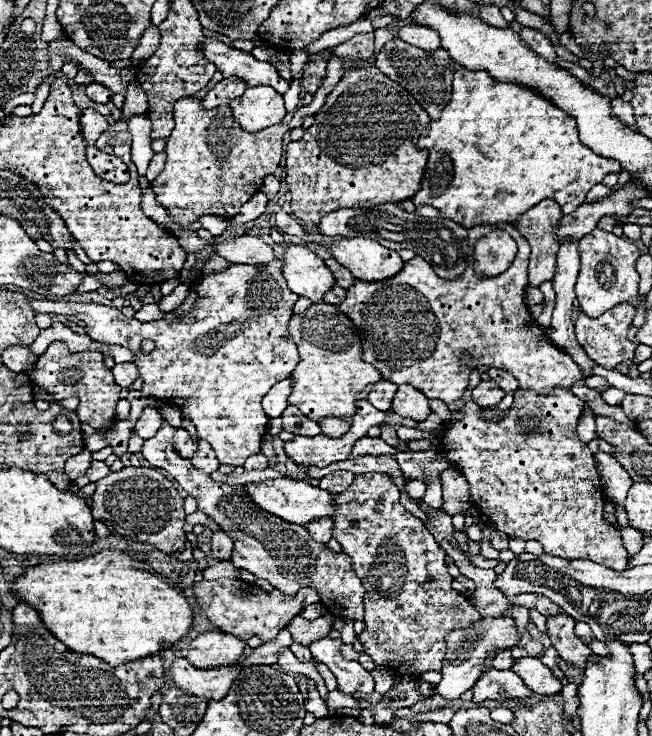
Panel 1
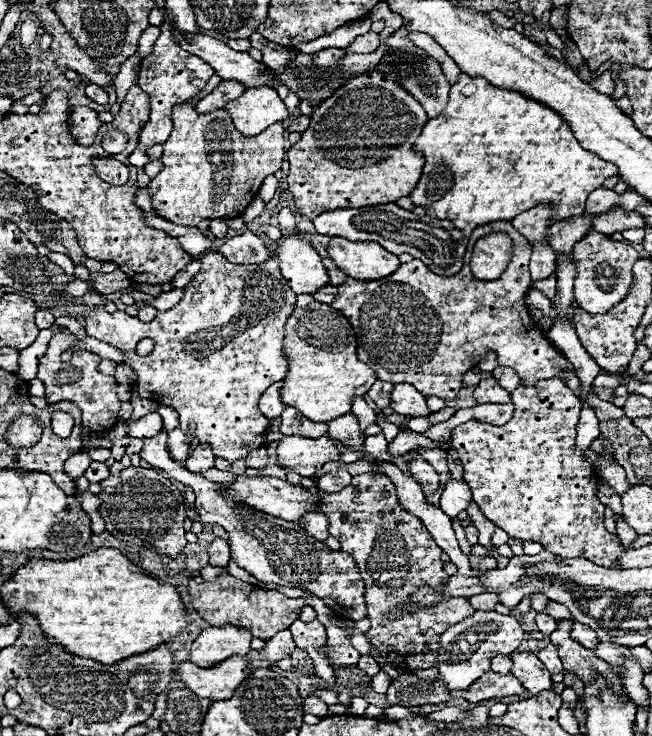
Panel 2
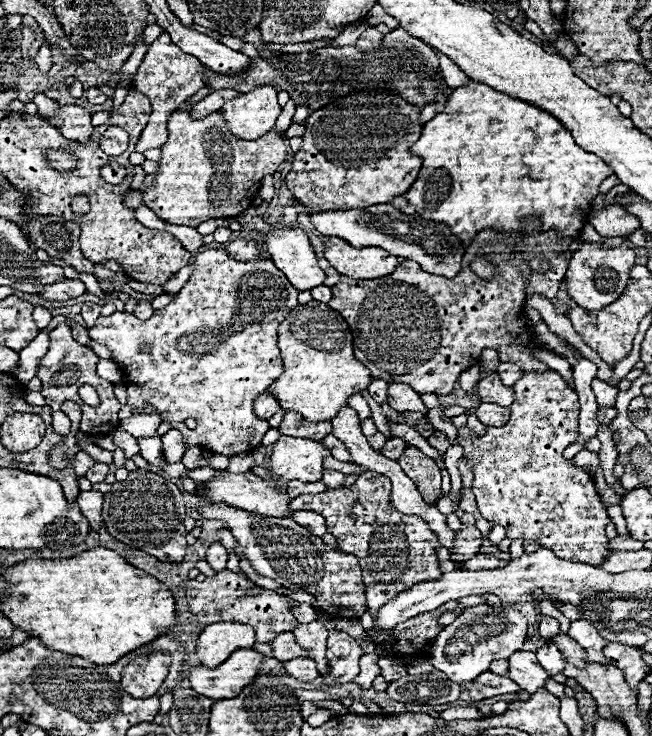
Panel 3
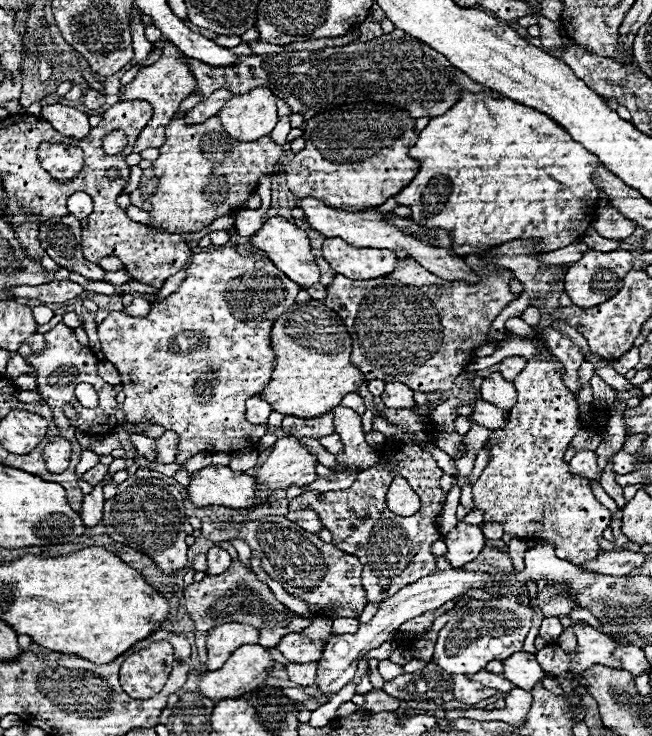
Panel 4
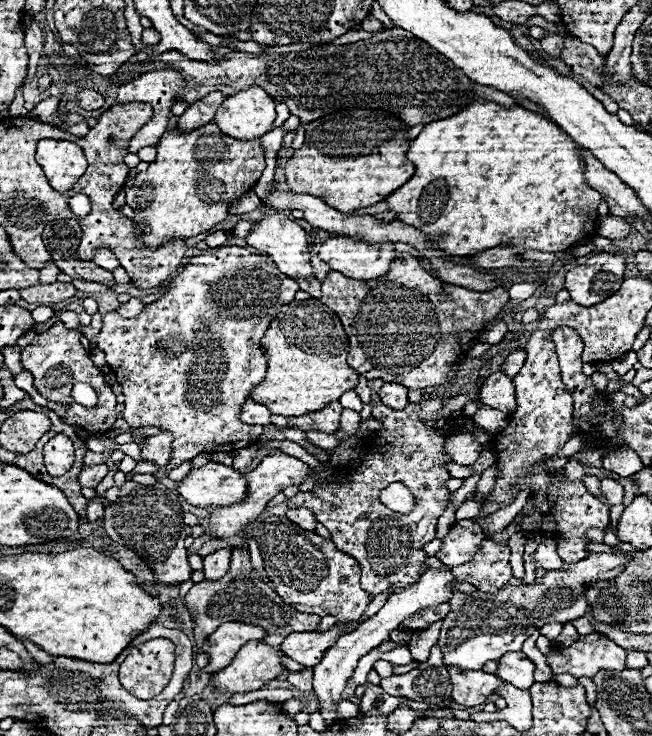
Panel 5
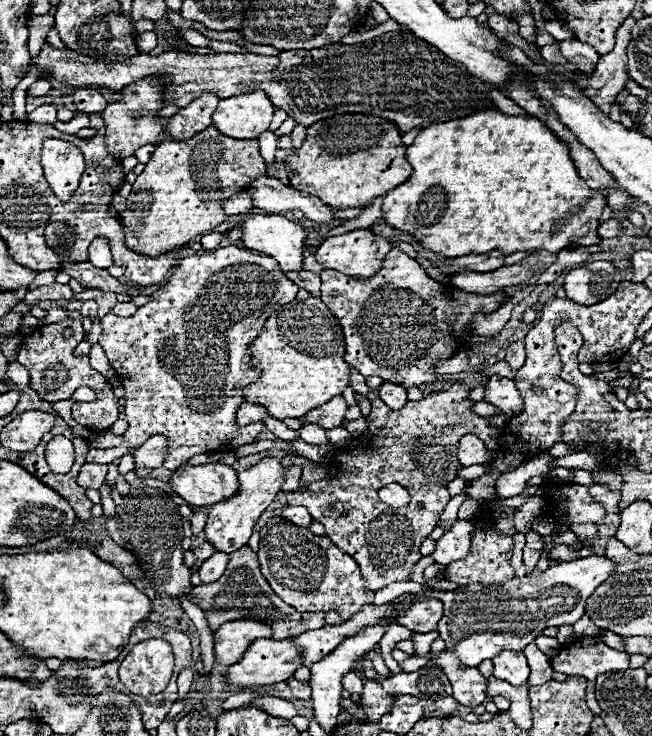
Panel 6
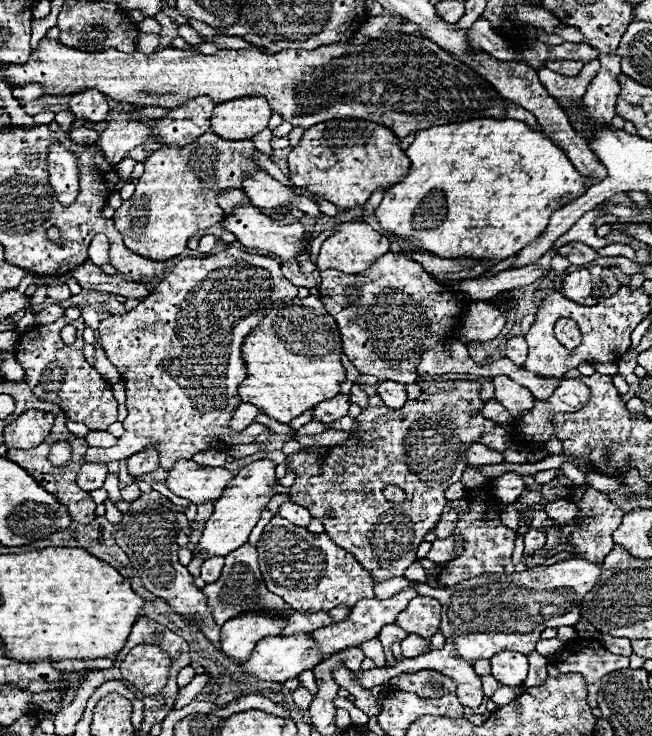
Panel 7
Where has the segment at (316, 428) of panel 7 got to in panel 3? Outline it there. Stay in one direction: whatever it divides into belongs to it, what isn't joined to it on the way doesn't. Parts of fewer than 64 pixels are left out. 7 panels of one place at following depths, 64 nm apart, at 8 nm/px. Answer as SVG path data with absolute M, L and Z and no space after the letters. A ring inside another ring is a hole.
M328 434L328 438L324 438L322 440L330 450L332 450L332 456L336 458L336 460L340 460L340 462L350 462L352 460L352 456L350 456L350 452L344 448L344 444L336 438L336 436L332 436L332 434Z

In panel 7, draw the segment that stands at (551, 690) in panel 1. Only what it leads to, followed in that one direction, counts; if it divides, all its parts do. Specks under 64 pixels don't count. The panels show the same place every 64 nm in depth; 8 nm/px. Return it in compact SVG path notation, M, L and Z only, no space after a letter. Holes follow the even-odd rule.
M502 650L490 660L492 676L506 686L520 686L528 674L528 660L520 652Z

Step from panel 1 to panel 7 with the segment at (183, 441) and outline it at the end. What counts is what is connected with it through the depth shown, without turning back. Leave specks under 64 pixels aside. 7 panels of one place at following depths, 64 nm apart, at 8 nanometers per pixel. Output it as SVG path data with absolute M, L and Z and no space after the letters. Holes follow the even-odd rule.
M148 446L146 450L136 452L136 454L132 454L132 458L128 458L128 472L132 476L148 474L148 472L156 470L158 466L160 466L160 460L158 460L156 446Z

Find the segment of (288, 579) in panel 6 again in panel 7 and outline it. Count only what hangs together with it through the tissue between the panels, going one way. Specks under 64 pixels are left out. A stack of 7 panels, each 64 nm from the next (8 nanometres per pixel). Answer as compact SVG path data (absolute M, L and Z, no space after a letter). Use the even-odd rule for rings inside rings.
M274 516L264 528L258 542L258 560L266 586L300 612L328 612L340 604L352 610L362 598L374 598L372 582L352 554L336 546L326 534L292 526L280 516Z

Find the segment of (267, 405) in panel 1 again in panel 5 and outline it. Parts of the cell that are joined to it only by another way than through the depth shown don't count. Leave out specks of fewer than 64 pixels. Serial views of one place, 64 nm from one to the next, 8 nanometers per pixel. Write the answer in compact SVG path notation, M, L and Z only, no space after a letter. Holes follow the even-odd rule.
M250 398L244 402L244 408L240 412L240 420L246 422L246 424L262 424L262 426L266 426L266 424L270 424L270 416L272 414L264 404L258 404L258 402L250 400Z

